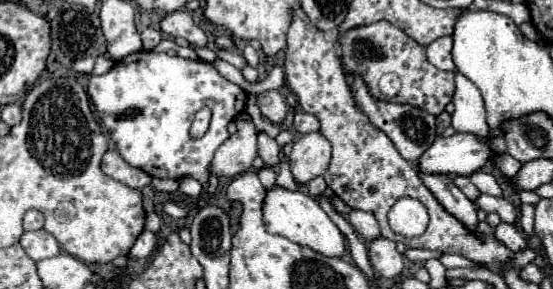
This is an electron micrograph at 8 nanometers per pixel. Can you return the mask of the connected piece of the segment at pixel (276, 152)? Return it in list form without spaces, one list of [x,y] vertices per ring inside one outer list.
[[[260,133],[258,135],[258,151],[260,151],[260,157],[264,159],[266,167],[276,167],[280,163],[280,147],[274,139],[270,139],[268,135]]]

